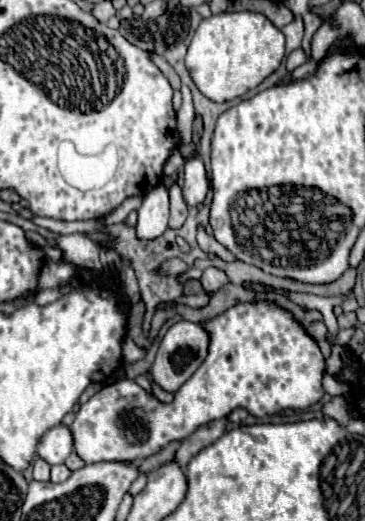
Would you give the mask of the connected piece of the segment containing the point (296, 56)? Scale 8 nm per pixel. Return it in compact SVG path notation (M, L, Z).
M296 49L296 51L292 51L292 53L288 55L288 59L286 59L286 69L288 69L288 71L294 71L294 69L300 67L304 61L306 61L304 51L302 51L302 49Z

